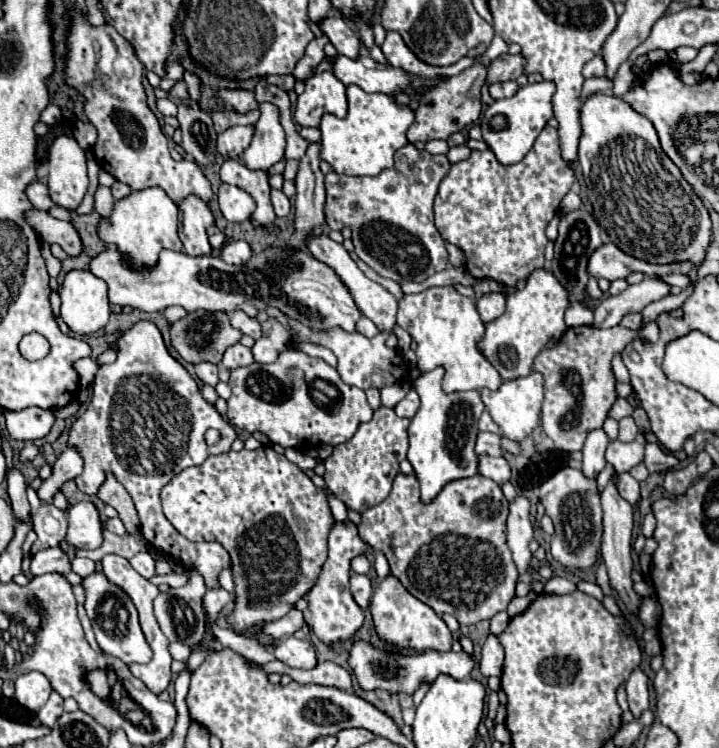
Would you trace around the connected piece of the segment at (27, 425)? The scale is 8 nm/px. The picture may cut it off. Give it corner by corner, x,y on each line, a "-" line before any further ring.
28,407
22,411
4,411
6,429
10,439
16,441
36,441
50,433
54,415
38,407

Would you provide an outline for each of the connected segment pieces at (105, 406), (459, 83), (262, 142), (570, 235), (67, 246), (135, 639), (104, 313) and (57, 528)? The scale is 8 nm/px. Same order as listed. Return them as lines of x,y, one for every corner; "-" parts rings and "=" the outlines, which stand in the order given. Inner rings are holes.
150,321
136,323
116,343
118,343
118,359
110,365
100,365
100,369
94,377
94,383
92,383
90,403
88,403
84,415
80,415
76,419
76,423
72,425
72,431
70,431
68,445
76,445
84,459
84,471
82,471
82,475
76,477
76,485
82,493
96,495
98,487
106,479
106,473
112,471
114,477
126,487
126,491
130,493
130,497
136,505
138,519
140,519
140,531
146,537
146,541
152,543
156,549
160,549
164,555
180,559
186,569
198,569
204,575
208,589
218,587
220,569
230,567
230,557
228,557
226,549
216,541
194,543
194,541
188,541
184,535
180,535
162,513
160,491
182,469
202,465
210,453
230,451
232,441
236,439
236,431
230,423
226,423
222,419
222,415
214,409
214,405
204,401
196,381
168,353
164,339
154,323
150,323
-
210,427
214,427
222,433
222,441
214,447
204,443
204,433
=
476,63
470,69
462,71
456,77
446,79
436,89
426,93
420,99
418,109
414,111
414,123
408,129
408,141
426,143
430,139
448,139
452,133
464,131
466,127
474,125
480,119
480,109
482,109
480,89
484,83
486,83
486,67
=
274,103
260,105
260,119
256,123
256,133
250,147
242,153
240,161
252,171
268,171
274,163
284,157
286,135
278,121
278,107
=
578,209
570,215
566,215
564,219
560,219
560,227
558,227
558,239
554,243
554,259
552,259
552,275
568,289
568,309
566,309
566,325
568,327
580,327
580,325
592,325
592,307
588,303
588,295
586,295
586,283
588,283
588,273
586,273
586,263
588,257
602,245
602,237
600,237
600,227
596,225
596,221
592,219
592,215
584,209
=
30,209
26,213
26,221
38,233
38,237
46,243
58,243
68,255
80,255
82,243
76,229
68,221
58,221
50,217
46,211
=
94,571
92,575
84,577
82,587
84,587
84,595
86,595
84,607
92,621
92,629
94,629
96,641
102,647
102,651
112,657
122,659
124,663
148,663
152,659
152,649
148,647
148,643
144,639
144,633
138,623
138,613
136,613
136,607
132,605
130,597
118,585
112,585
104,577
102,571
=
70,271
62,283
60,297
62,297
62,307
60,307
60,317
64,323
70,327
70,331
78,335
92,335
98,333
108,325
110,319
110,303
106,297
108,287
104,285
102,279
94,277
90,271
=
28,487
28,501
32,505
32,521
34,521
34,531
38,539
31,547
30,557
23,558
23,573
29,571
34,553
38,553
40,549
48,549
48,547
60,547
66,535
66,515
60,509
56,509
52,503
40,501
38,495
32,491
32,487

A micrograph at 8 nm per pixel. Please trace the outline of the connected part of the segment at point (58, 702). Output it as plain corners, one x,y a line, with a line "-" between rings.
54,691
54,693
50,695
48,703
38,711
38,719
40,719
40,723
42,723
44,727
52,727
54,721
56,721
62,713
64,713
64,709
62,709
62,697

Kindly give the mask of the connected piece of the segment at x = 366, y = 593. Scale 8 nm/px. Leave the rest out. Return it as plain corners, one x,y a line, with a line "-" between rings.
352,573
350,575
350,593
354,597
354,601
362,607
362,609
368,609
370,605
370,597
372,597
372,583
366,575
356,575

